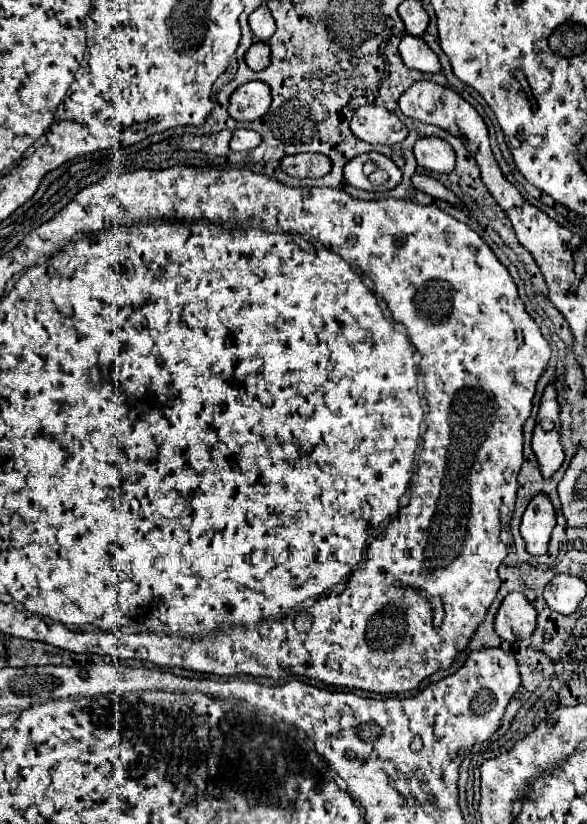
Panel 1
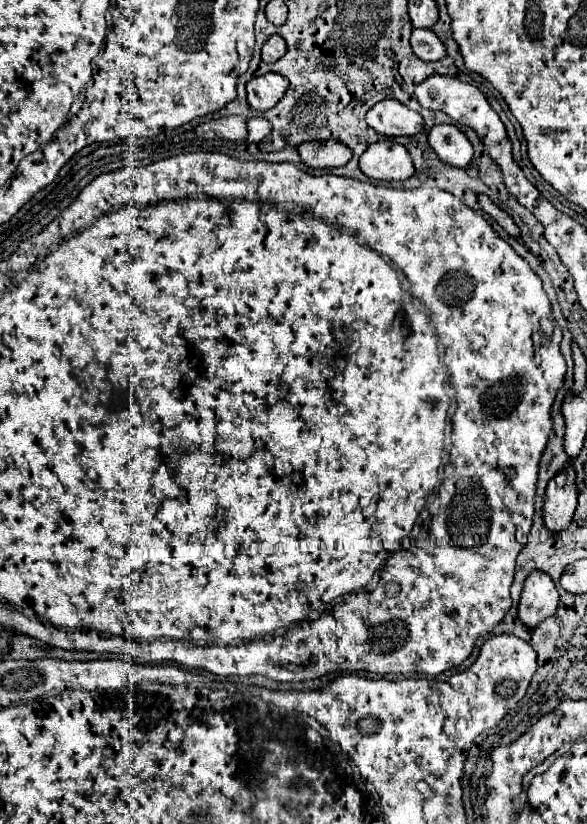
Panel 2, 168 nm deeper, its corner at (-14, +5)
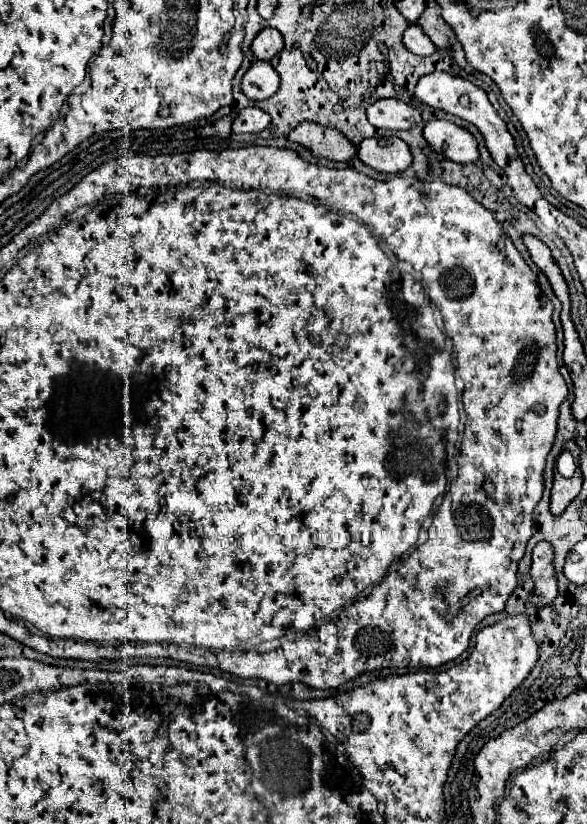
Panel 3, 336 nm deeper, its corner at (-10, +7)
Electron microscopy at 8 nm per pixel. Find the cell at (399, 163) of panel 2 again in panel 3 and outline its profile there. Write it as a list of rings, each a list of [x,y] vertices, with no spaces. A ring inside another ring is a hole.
[[[370,137],[358,147],[358,159],[382,173],[402,173],[412,165],[408,145],[398,137]]]

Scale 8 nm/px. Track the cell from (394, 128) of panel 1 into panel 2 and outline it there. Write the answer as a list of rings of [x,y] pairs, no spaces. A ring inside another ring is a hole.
[[[384,99],[368,111],[368,125],[386,137],[400,137],[420,133],[424,129],[424,119],[400,101]]]

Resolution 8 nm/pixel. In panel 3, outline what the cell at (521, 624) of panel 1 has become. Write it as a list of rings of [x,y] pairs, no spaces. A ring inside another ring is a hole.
[[[538,543],[534,547],[530,577],[534,581],[534,593],[528,599],[530,605],[536,609],[550,605],[558,593],[558,587],[552,567],[552,547],[548,543]]]

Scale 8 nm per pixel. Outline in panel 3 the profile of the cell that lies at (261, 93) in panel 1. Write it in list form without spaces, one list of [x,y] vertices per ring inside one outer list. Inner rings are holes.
[[[256,61],[242,79],[242,93],[252,101],[270,99],[280,87],[280,75],[268,61]]]

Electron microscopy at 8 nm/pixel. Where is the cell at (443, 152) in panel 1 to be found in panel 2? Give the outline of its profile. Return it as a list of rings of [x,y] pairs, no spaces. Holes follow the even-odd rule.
[[[434,125],[428,133],[428,143],[436,155],[452,167],[468,167],[472,161],[472,143],[456,125]]]

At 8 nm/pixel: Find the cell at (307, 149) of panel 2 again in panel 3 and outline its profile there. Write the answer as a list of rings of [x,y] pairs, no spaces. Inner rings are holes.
[[[300,123],[290,131],[288,139],[304,145],[314,157],[330,161],[350,161],[356,155],[356,147],[338,129],[322,127],[318,123]]]

